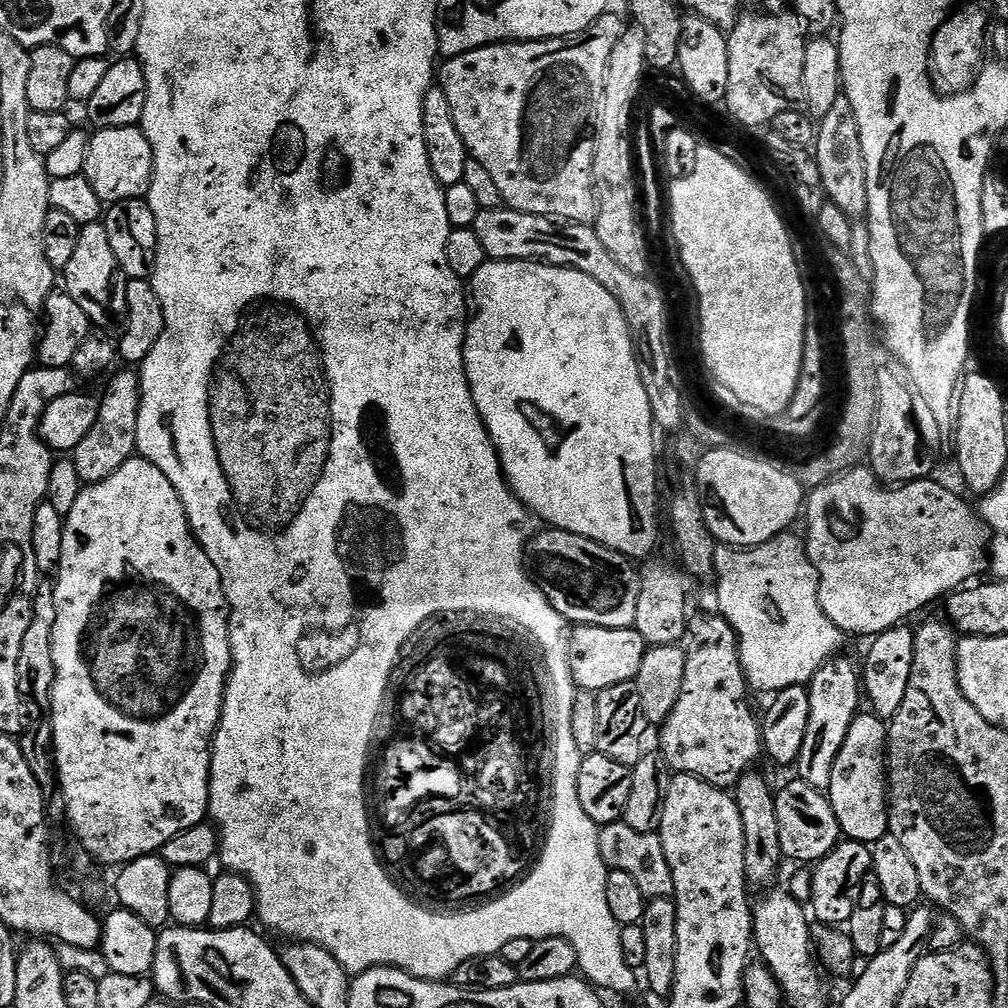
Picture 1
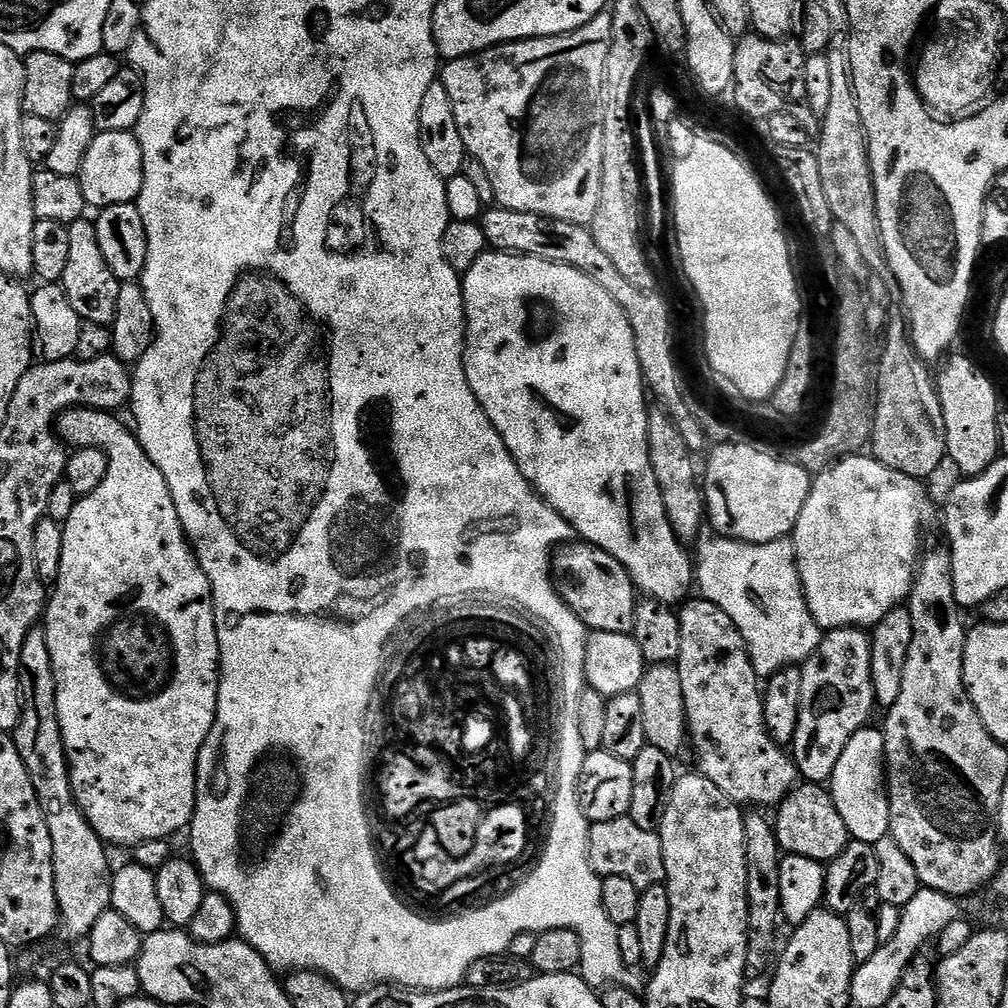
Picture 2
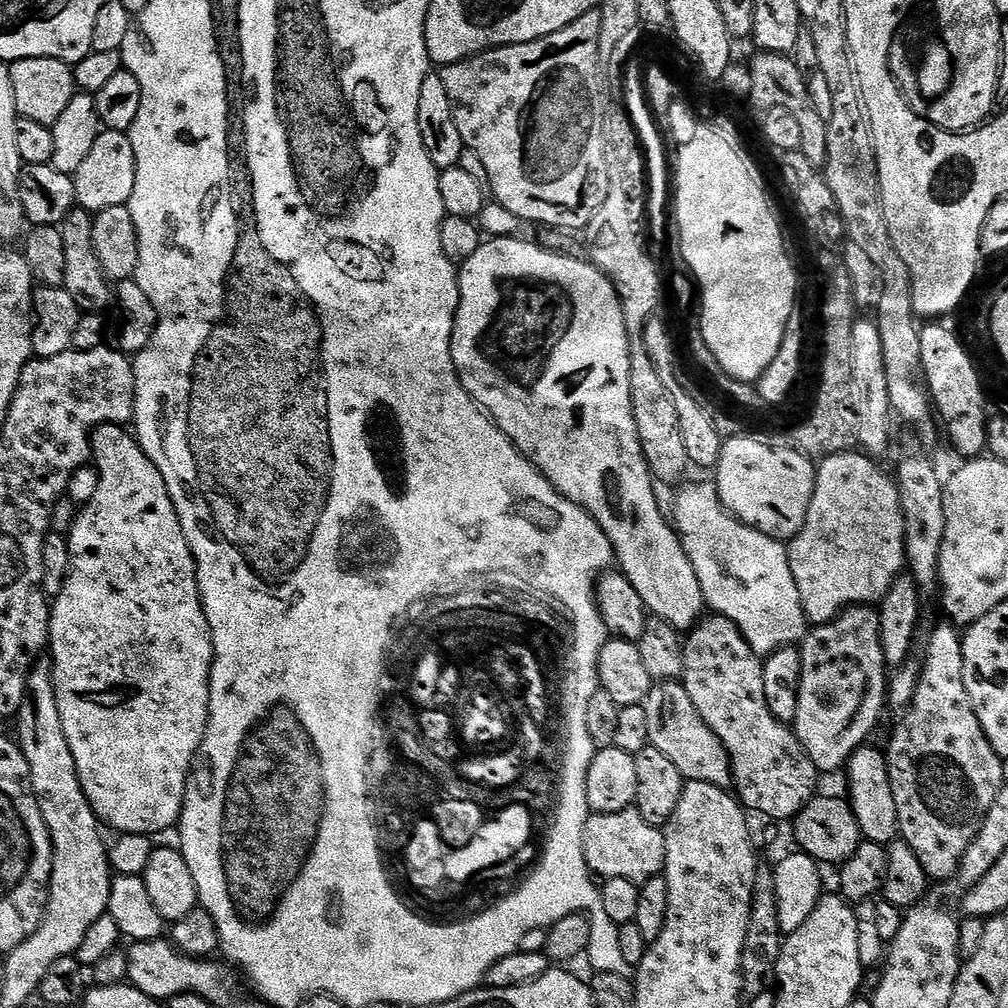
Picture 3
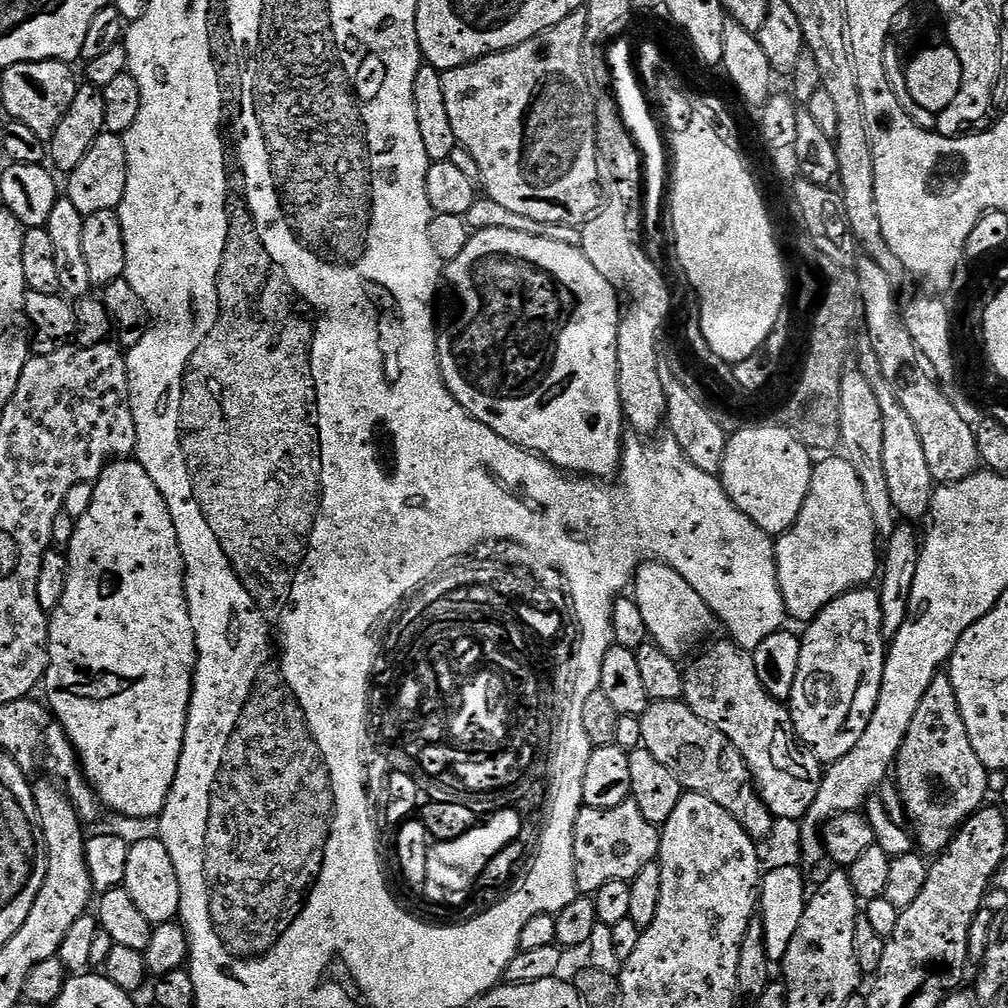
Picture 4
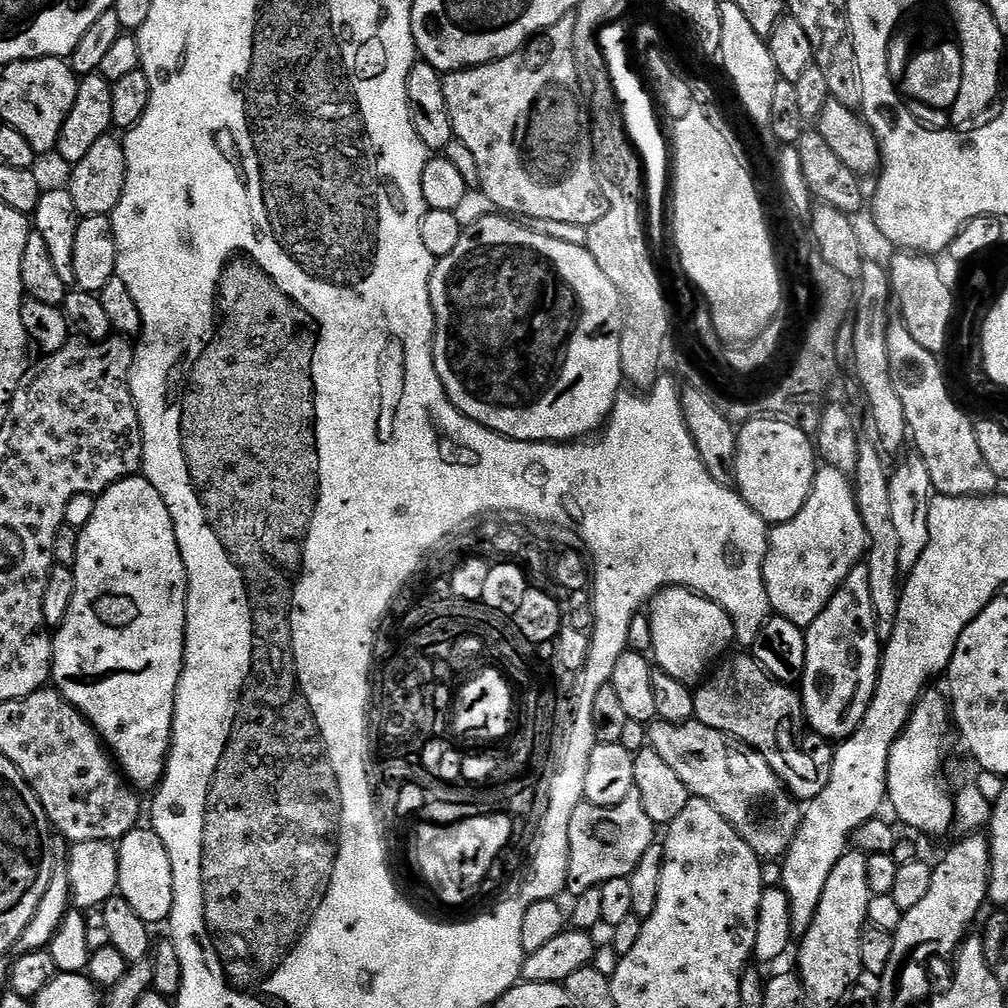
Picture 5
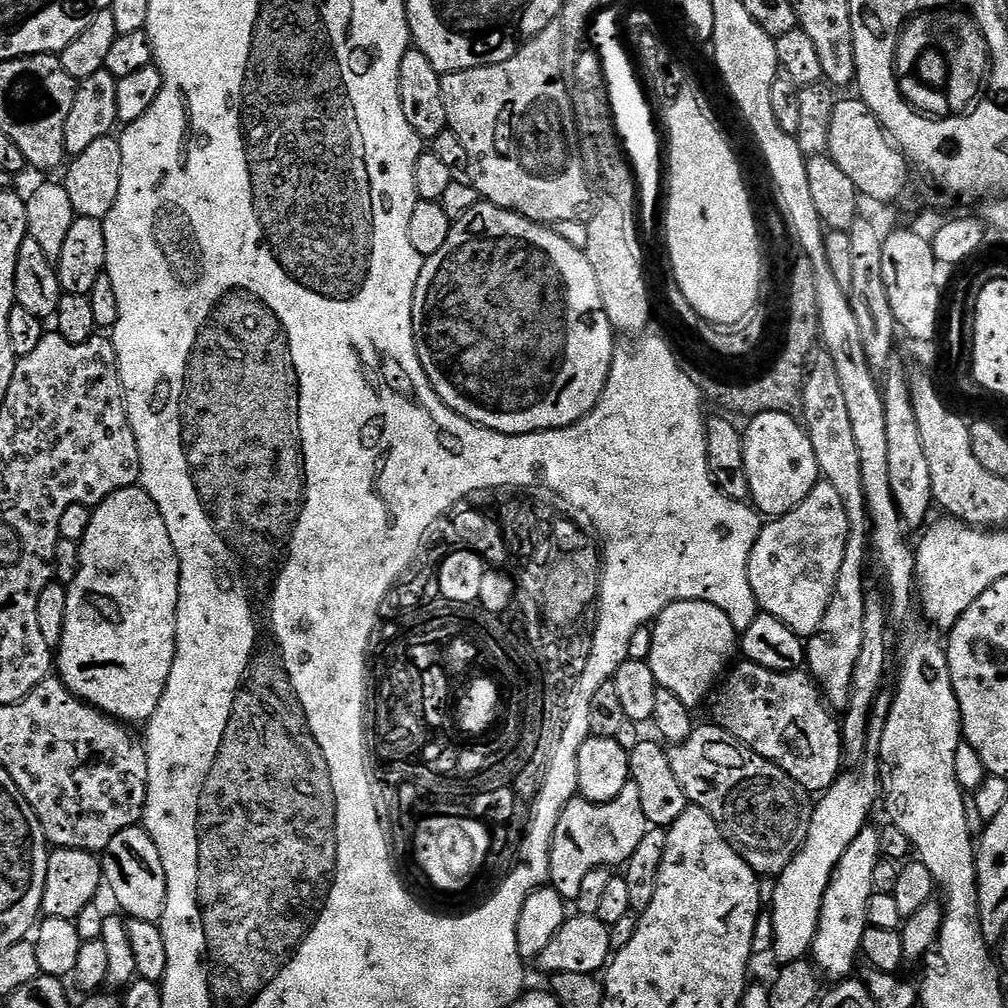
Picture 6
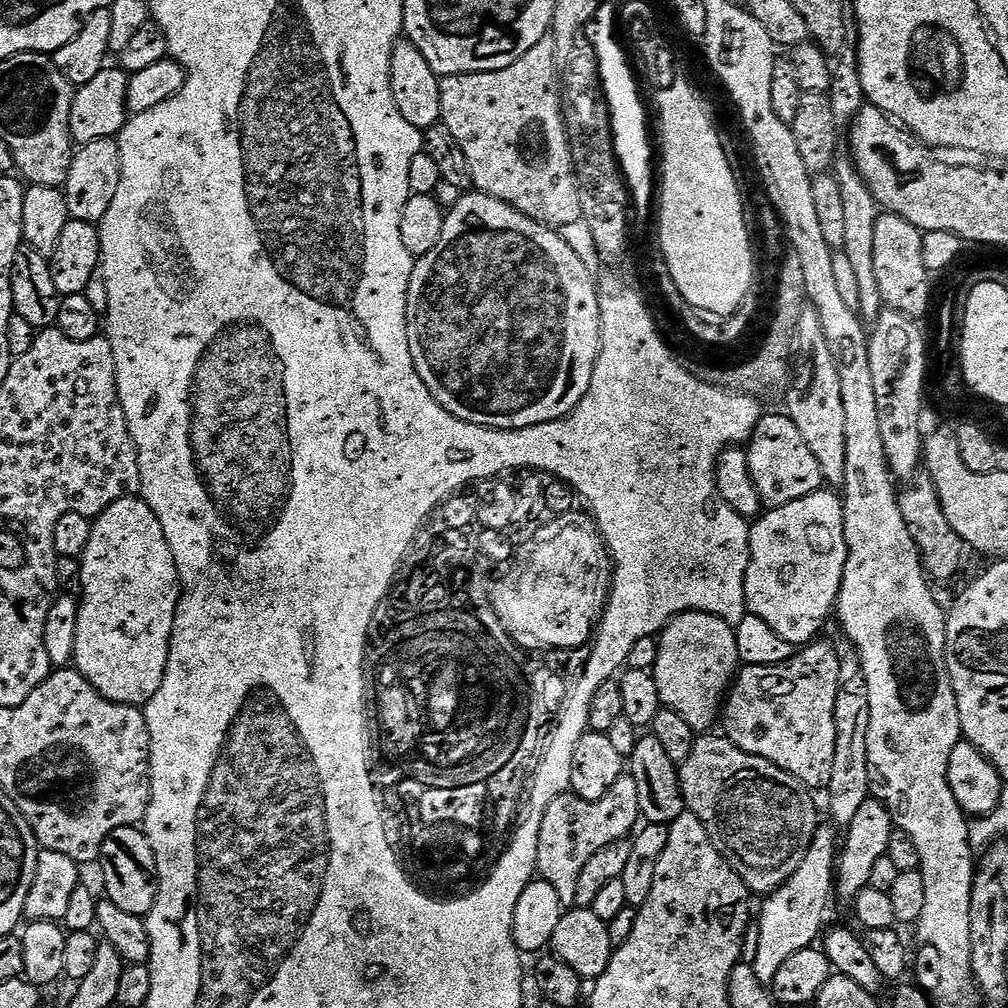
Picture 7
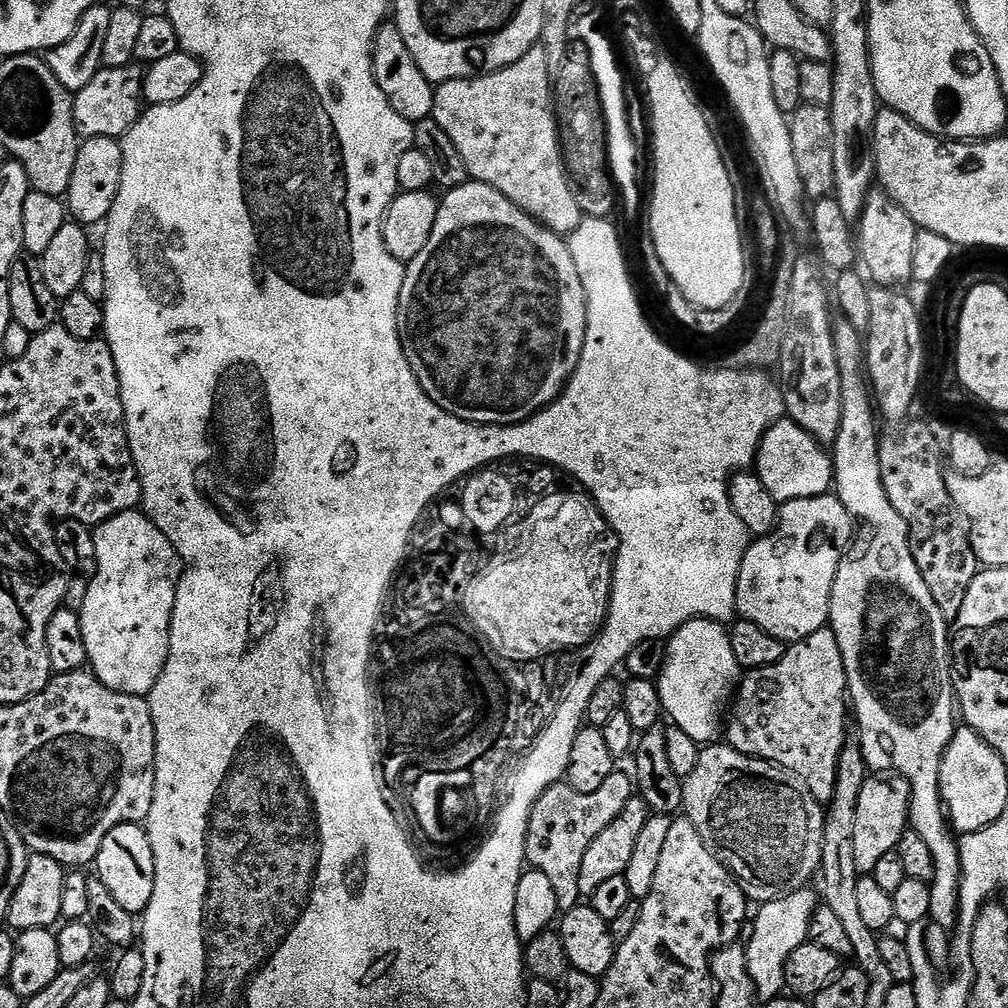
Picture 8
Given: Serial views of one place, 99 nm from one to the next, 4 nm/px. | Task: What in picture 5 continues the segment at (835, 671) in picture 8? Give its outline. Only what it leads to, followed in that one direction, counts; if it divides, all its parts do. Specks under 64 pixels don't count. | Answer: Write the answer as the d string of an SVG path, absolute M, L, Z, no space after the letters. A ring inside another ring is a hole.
M751 654L731 656L729 655L695 689L695 719L714 730L722 730L726 735L740 740L758 754L762 754L762 758L766 758L766 762L774 770L774 774L778 774L780 781L788 787L789 792L796 797L797 801L807 802L818 794L822 794L826 782L830 782L830 766L832 765L834 748L823 736L818 735L817 732L809 731L806 727L804 703L800 700L799 691L793 685L779 684L774 677L765 672L762 665Z

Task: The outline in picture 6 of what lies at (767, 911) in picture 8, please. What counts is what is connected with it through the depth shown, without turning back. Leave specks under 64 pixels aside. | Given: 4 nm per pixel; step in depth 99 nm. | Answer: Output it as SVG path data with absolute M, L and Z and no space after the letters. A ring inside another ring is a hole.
M866 765L864 772L852 771L856 770L848 770L837 776L828 791L815 801L806 842L798 854L794 854L790 866L786 866L786 870L775 877L776 889L772 892L770 915L773 924L771 955L776 956L777 965L803 960L811 953L826 886L830 886L830 878L838 862L842 862L842 854L846 854L850 842L854 842L854 838L858 838L858 834L869 823L868 815L872 807L875 804L877 807L878 793L882 788L877 776L877 765Z

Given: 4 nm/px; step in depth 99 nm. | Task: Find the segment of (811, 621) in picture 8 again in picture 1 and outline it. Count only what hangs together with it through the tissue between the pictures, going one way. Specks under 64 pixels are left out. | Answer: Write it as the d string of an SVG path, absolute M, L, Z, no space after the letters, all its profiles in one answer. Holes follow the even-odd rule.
M857 466L851 472L844 473L843 476L836 477L830 484L824 484L821 488L811 489L806 500L806 520L808 516L808 536L806 535L806 547L808 557L818 574L820 583L820 605L845 634L853 632L856 636L868 636L875 638L880 633L903 625L907 616L912 616L915 612L923 610L927 604L932 604L935 600L943 601L949 594L965 587L969 582L977 579L976 571L980 568L980 563L986 560L986 529L977 513L960 496L955 496L948 488L943 488L940 484L935 484L935 479L925 478L923 480L913 480L911 484L902 484L889 490L881 485L876 475L867 467Z

